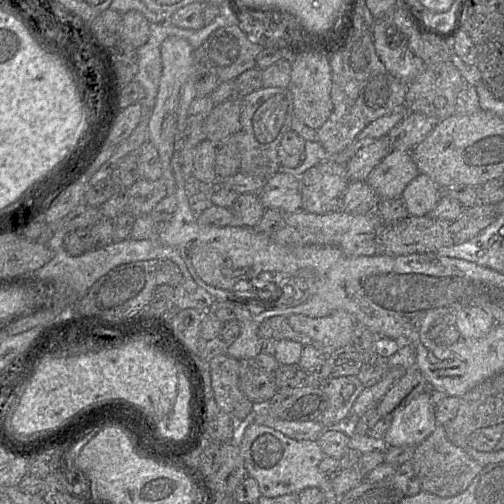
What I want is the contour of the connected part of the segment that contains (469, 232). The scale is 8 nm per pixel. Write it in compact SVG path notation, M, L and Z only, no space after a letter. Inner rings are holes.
M476 204L465 207L460 217L450 223L450 232L454 244L461 244L489 226L497 217L494 204Z

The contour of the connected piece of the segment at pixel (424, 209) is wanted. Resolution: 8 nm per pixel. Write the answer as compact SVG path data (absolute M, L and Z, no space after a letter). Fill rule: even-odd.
M419 174L400 197L409 216L424 216L430 214L442 198L442 188L427 175Z

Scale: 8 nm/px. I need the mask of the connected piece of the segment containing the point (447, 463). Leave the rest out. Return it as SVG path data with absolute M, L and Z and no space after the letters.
M438 424L433 433L415 447L411 465L421 489L440 497L454 497L463 493L484 467L451 443L443 425Z

